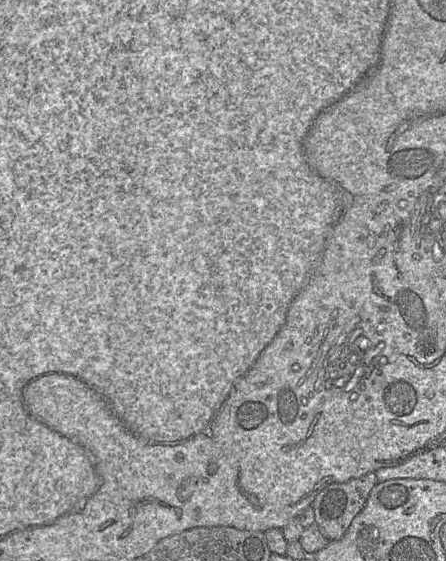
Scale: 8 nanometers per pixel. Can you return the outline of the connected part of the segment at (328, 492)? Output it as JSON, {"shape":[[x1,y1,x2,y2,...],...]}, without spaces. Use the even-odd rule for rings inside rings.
{"shape":[[371,472,349,481,330,484,316,495,311,504,315,523,329,541,343,537,377,483,375,473]]}

